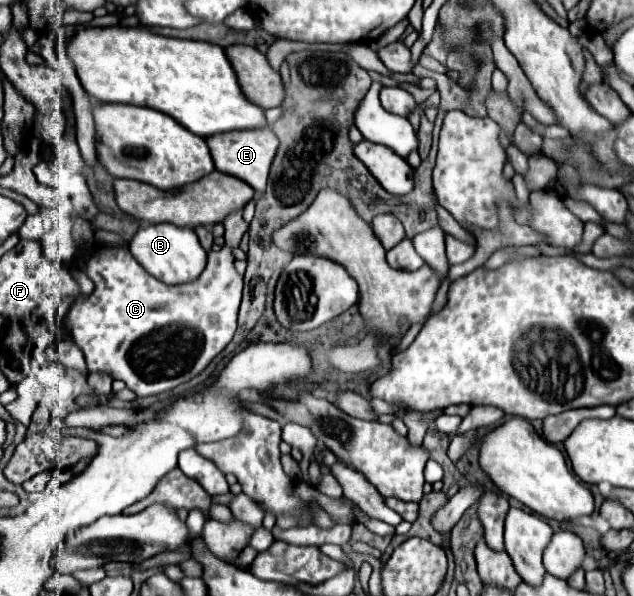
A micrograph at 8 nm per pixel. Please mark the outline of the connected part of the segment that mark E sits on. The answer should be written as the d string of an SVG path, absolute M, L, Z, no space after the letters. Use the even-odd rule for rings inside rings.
M262 128L262 130L242 130L238 134L216 134L214 138L206 138L210 154L214 158L216 170L230 174L230 176L238 176L240 180L248 182L256 192L262 194L262 190L266 190L266 182L268 182L268 174L270 174L270 166L274 162L274 154L278 150L278 136L270 130L270 128Z

